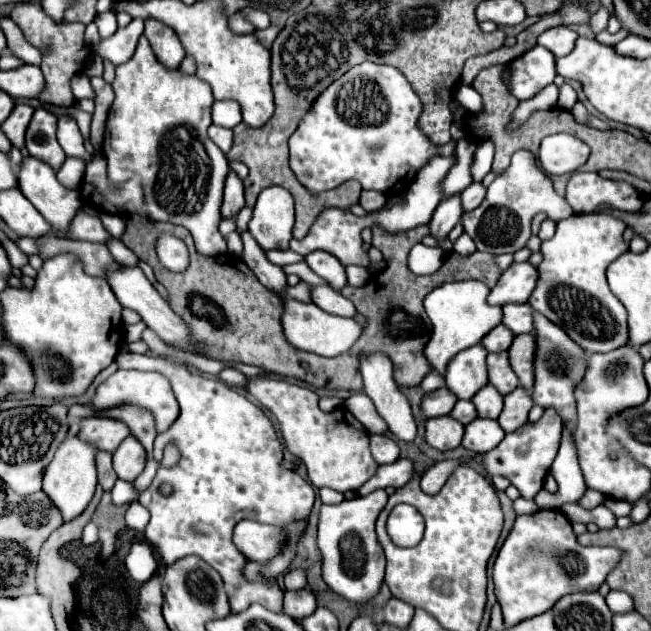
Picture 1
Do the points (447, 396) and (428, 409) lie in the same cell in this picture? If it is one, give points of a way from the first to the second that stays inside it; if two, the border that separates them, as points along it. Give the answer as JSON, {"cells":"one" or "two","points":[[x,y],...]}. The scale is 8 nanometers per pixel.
{"cells":"one","points":[[437,403]]}

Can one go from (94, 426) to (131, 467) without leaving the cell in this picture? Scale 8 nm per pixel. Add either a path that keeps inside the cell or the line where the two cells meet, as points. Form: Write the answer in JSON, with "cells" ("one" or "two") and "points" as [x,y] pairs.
{"cells":"two","points":[[113,454],[119,448],[119,445],[121,445],[121,443],[130,434]]}

